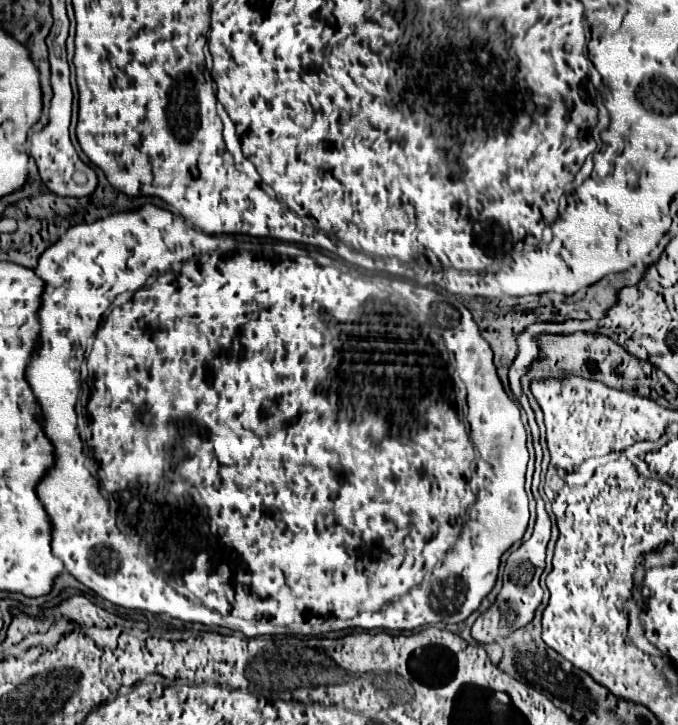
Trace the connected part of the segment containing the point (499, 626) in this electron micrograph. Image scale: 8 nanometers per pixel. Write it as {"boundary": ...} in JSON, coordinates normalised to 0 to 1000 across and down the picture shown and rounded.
{"boundary":[[[794,705],[788,735],[782,743],[770,746],[770,752],[752,763],[743,785],[743,807],[720,843],[714,843],[696,862],[696,879],[699,884],[717,890],[717,887],[737,887],[743,879],[749,879],[755,870],[779,862],[788,854],[788,843],[799,829],[799,810],[796,810],[796,793],[802,788],[802,760],[811,743],[811,716],[805,705]]]}

